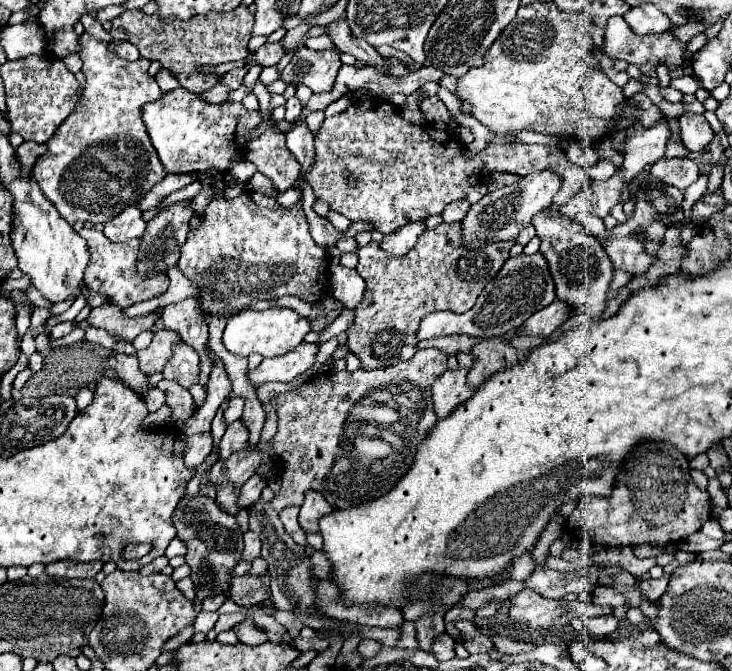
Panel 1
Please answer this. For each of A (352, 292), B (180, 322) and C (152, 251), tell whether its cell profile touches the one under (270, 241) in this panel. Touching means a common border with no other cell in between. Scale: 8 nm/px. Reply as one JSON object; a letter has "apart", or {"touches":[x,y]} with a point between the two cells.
{"A":{"touches":[329,291]},"B":{"touches":[200,308]},"C":{"touches":[182,245]}}

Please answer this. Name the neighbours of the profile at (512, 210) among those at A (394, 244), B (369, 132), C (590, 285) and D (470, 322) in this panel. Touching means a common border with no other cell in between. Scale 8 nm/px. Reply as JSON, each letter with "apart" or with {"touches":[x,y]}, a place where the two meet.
{"A":"apart","B":{"touches":[553,172]},"C":{"touches":[535,215]},"D":"apart"}

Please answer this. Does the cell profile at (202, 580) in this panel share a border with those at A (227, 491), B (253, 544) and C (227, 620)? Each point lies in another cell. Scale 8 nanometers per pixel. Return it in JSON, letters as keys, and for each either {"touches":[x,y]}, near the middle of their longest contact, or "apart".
{"A":{"touches":[222,508]},"B":{"touches":[243,546]},"C":"apart"}

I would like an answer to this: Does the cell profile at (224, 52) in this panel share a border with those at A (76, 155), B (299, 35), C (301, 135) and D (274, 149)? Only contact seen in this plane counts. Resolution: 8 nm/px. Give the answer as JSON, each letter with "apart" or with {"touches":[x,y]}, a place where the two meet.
{"A":{"touches":[146,58]},"B":"apart","C":"apart","D":"apart"}

